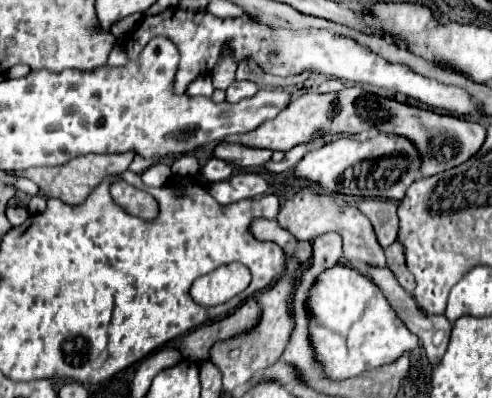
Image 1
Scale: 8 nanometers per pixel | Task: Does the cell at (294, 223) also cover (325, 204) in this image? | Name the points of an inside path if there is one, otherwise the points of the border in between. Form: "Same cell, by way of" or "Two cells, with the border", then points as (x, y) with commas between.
Same cell, by way of (310, 210)

